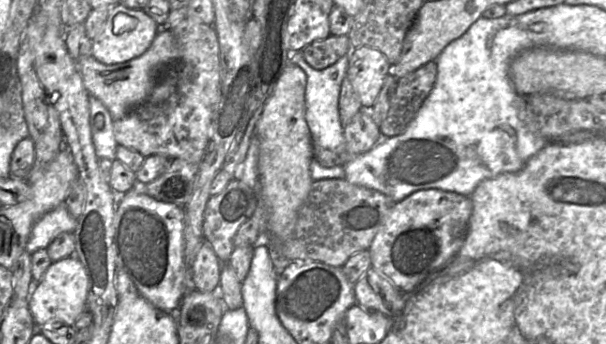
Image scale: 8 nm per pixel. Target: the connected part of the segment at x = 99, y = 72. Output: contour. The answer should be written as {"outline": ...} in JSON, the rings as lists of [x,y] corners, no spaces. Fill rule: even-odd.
{"outline":[[[160,29],[147,51],[130,61],[105,65],[90,55],[80,57],[76,63],[89,95],[100,100],[112,119],[118,120],[149,96],[157,72],[163,67],[174,65],[177,59],[178,50],[174,34],[169,29]]]}

